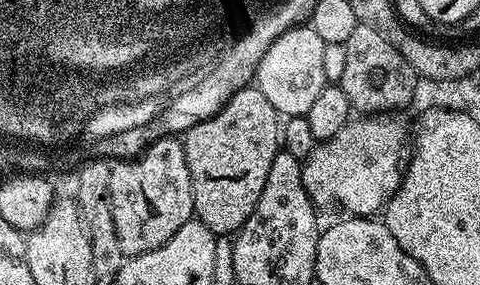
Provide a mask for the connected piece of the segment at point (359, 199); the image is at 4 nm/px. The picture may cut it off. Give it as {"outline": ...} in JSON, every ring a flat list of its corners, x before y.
{"outline":[[365,114,360,118,350,119,347,126,343,126,343,130,339,130,339,134,335,134,335,138,330,140,322,140,308,153,309,157,304,157,301,165,301,173,303,174,303,186,307,190,307,194,311,198,311,202,321,210,329,208,332,204,338,204,342,208,342,213,349,216,368,216,370,218,376,217,378,213,384,209,385,205,389,203,390,198,395,194,395,190,399,190,401,185,401,178,405,174,405,165,411,155,411,128,400,120,400,115,397,114]]}

